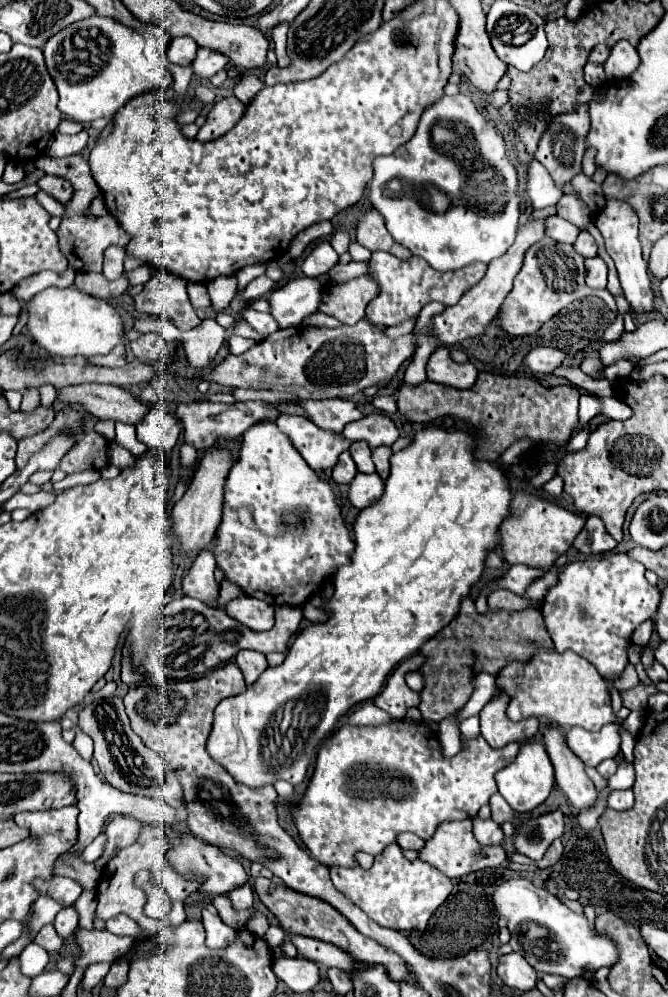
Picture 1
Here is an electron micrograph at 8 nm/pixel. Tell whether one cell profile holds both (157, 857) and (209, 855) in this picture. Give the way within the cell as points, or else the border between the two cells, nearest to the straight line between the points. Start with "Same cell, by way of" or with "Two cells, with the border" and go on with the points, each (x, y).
Two cells, with the border (173, 840), (172, 848), (169, 850), (167, 858), (176, 873), (186, 877), (186, 879), (202, 880), (196, 894)

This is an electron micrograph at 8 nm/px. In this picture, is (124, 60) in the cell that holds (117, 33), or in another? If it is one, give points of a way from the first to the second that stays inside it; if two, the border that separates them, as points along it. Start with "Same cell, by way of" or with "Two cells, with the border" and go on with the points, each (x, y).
Same cell, by way of (126, 47)

